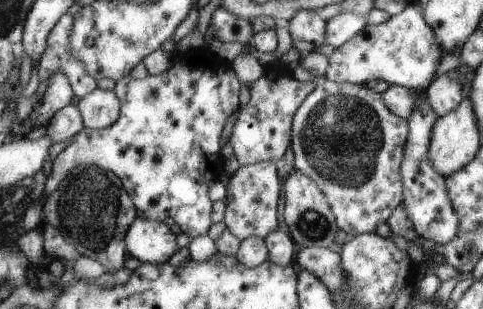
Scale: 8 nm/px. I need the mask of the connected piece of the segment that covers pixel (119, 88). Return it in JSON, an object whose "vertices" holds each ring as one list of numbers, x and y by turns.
{"vertices":[[201,46,196,50,188,51,185,54,172,53,170,55,171,65,168,70,165,70,159,75,146,75,144,78,135,79,130,75,120,77,114,85,113,93,119,100,119,115,118,118,109,126,103,129,89,129,82,127,82,129,68,139,68,145,59,152,59,154,51,161,51,168,49,174,46,176,44,187,41,195,35,199,34,202,27,206,32,206,40,202,44,202,46,196,53,192,57,188,58,183,70,172,76,165,96,165,101,169,114,173,122,183,124,190,128,193,128,196,132,199,135,206,135,215,138,218,150,219,151,221,162,222,164,218,172,218,175,224,179,226,182,233,186,234,189,239,194,236,206,234,211,222,211,210,213,203,208,198,208,185,213,180,218,180,218,174,223,172,222,160,220,160,220,130,224,126,224,120,228,118,230,112,234,112,238,106,238,78,234,74,231,63,213,54,207,46]]}

